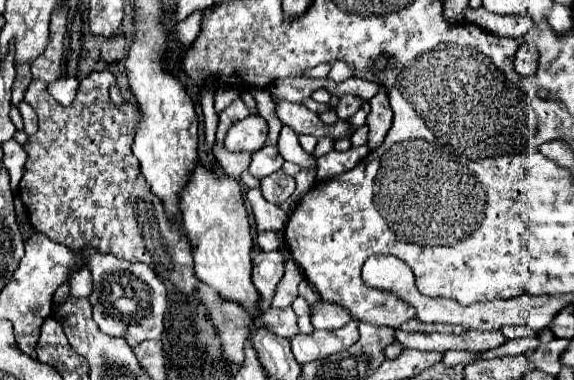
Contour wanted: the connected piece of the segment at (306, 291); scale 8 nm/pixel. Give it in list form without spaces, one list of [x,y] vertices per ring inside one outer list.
[[[306,279],[300,283],[300,297],[308,303],[310,315],[312,315],[312,311],[314,311],[314,307],[316,307],[318,303],[322,303],[322,297],[318,295],[318,289],[316,289],[310,281],[306,281]]]

